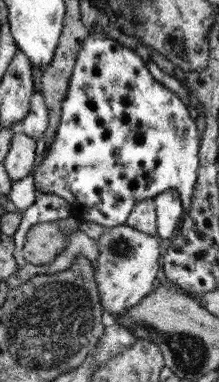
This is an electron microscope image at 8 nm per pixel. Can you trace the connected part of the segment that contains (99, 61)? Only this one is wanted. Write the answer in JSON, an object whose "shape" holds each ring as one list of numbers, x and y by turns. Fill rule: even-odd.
{"shape":[[103,31,91,32,86,35,82,41,83,47,79,49,79,55,76,63,72,67,66,96,61,102,60,122,56,128,55,139,53,143,43,152,43,159,37,168,33,185,38,196,54,197,63,199,74,211,79,220,93,221,105,229,121,225,127,219,127,214,131,208,142,199,152,199,161,191,175,190,181,202,182,212,188,213,191,207,191,195,196,180,196,171,198,168,198,145,197,127,195,122,189,118,186,103,178,98,172,91,169,91,161,82,158,82,147,69,146,63,140,59,131,48,125,48,120,43,111,40]]}

